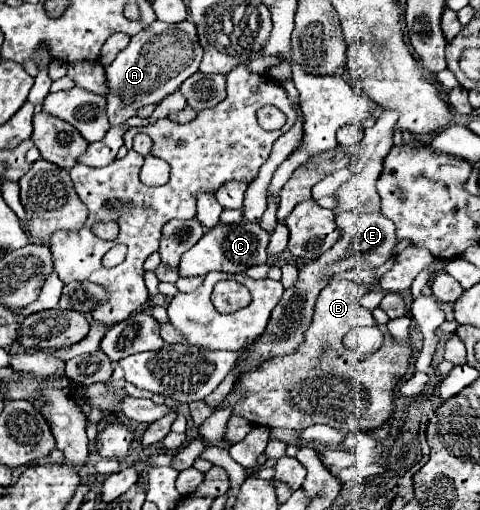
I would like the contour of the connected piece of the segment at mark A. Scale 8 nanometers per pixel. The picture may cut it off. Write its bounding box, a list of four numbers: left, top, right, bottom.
[106,21,202,125]

